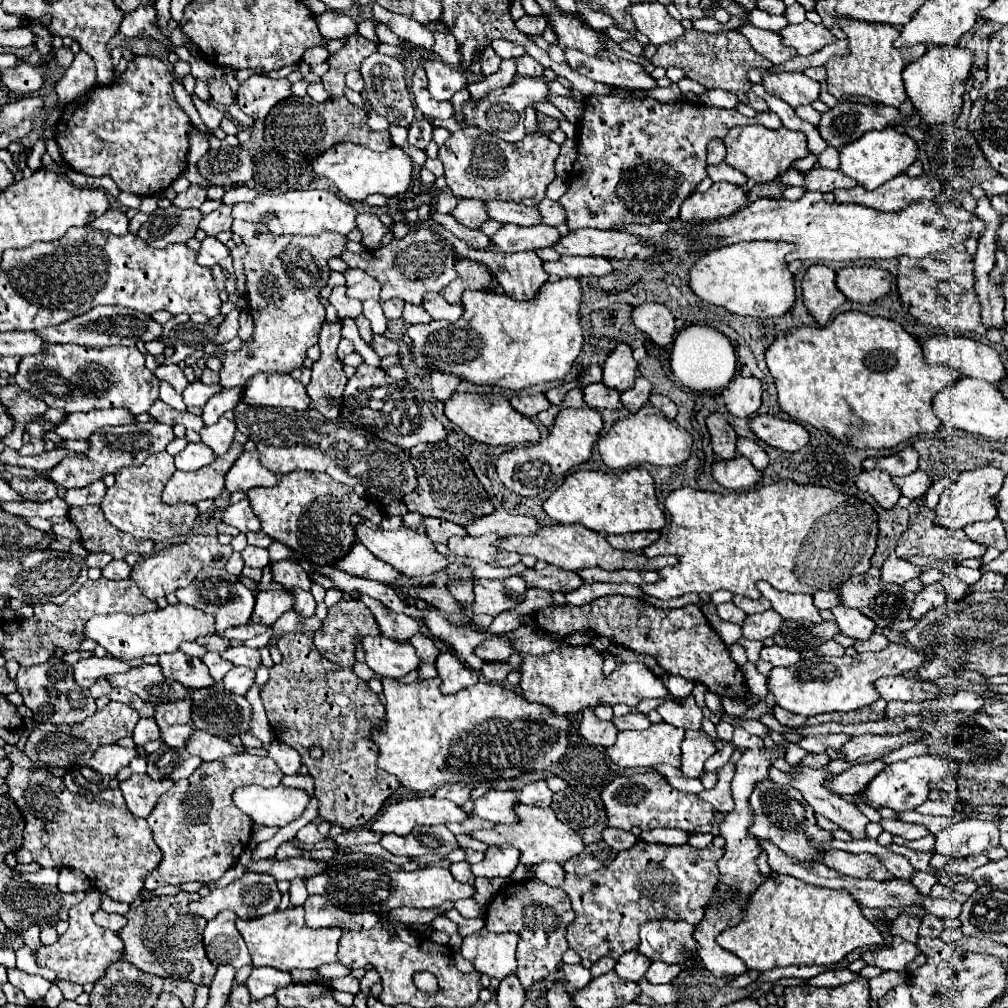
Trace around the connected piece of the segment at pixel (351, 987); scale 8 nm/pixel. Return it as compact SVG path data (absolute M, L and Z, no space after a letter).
M348 975L348 977L340 977L340 979L332 981L332 987L334 987L334 989L338 989L338 991L348 991L348 993L356 995L356 993L358 993L358 989L360 989L360 981L358 981L356 977Z

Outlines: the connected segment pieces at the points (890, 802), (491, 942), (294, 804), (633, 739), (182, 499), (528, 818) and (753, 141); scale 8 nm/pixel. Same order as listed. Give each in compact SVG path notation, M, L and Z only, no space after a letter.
M922 755L922 757L912 757L906 761L898 761L892 765L886 765L880 775L876 775L870 785L866 787L864 803L872 807L890 807L894 811L906 811L906 809L916 809L928 799L930 793L930 783L932 781L942 781L948 775L954 775L958 769L956 761L950 757L936 757L936 755Z
M482 927L464 937L460 953L476 967L476 971L502 981L516 971L516 943L516 933L492 933Z
M242 787L234 793L234 805L252 817L258 825L276 825L284 827L290 821L298 819L306 805L310 803L310 795L304 789L292 787Z
M656 723L650 725L646 731L620 731L618 739L612 747L608 747L608 757L624 767L624 769L634 769L634 767L656 767L660 763L668 763L674 767L680 767L680 743L684 741L684 729L678 729L670 723Z
M232 443L224 457L216 457L214 463L198 471L176 471L166 483L162 499L164 503L200 503L204 499L216 499L224 489L224 477L244 451L242 443Z
M518 805L516 813L520 817L520 823L516 825L496 825L494 829L482 829L474 831L472 837L478 841L484 841L486 845L496 845L496 847L516 847L520 849L522 857L520 861L524 865L536 865L540 861L556 861L564 865L570 857L580 855L584 851L584 841L582 837L568 825L562 823L552 809L540 809L540 807L528 807L528 805Z
M762 125L732 127L728 131L728 135L724 137L724 143L728 147L728 155L726 155L724 163L742 171L748 179L752 179L756 183L774 181L780 173L788 171L794 161L798 161L810 153L806 147L806 137L802 133L790 131L786 127L780 127L776 131L766 129Z

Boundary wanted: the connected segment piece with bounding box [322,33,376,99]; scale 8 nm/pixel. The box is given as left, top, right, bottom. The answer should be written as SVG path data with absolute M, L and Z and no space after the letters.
M360 33L344 37L344 47L338 53L328 57L330 69L326 75L322 75L322 85L324 85L326 93L330 95L330 99L344 95L344 89L346 89L346 85L342 83L344 75L348 71L358 71L362 61L372 53L376 53L374 41L368 41Z

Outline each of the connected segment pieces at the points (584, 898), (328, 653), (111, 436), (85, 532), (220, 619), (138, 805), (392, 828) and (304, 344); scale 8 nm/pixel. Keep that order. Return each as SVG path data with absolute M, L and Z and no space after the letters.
M636 841L636 845L628 851L620 851L618 857L598 871L592 871L584 877L578 877L576 873L566 873L566 881L562 889L568 893L572 901L572 909L576 913L574 923L568 927L566 941L570 949L574 949L580 957L588 957L592 963L596 963L600 957L614 957L620 959L624 953L638 949L638 931L640 925L656 919L670 919L670 921L688 921L692 925L698 925L704 917L704 899L708 899L714 891L714 885L718 881L718 859L722 859L724 849L718 849L714 845L708 845L704 849L694 849L692 845L658 845L658 843L644 843Z
M356 599L350 601L340 601L334 607L328 609L328 617L322 621L322 629L314 633L314 645L320 651L322 657L328 661L334 661L342 667L352 667L356 661L356 637L377 636L381 634L376 619L372 617L370 609Z
M148 421L148 423L136 423L136 425L124 425L124 427L106 427L96 431L90 437L90 451L86 453L86 459L64 459L60 465L56 465L52 471L46 473L48 479L62 485L64 489L72 487L86 487L98 479L102 479L108 473L116 473L124 467L138 467L144 463L144 459L152 453L160 453L166 449L166 445L174 439L174 431L170 425Z
M96 505L70 507L68 519L80 529L82 545L90 553L106 551L114 559L124 559L128 553L138 553L140 557L146 557L154 551L152 541L136 539L128 533L122 533L110 521L106 521L104 513L100 513L100 507Z
M210 567L202 569L198 573L198 577L192 581L192 585L188 585L184 589L178 589L176 597L184 605L190 605L190 607L196 607L196 609L202 609L202 611L214 615L218 633L222 633L230 627L248 625L250 617L252 617L254 603L256 603L254 593L236 575L230 575L226 569L210 569Z
M132 773L132 777L128 781L120 783L120 791L122 791L132 815L146 819L148 813L152 813L152 809L156 807L156 801L160 799L160 795L166 793L168 789L172 789L172 785L174 785L174 781L168 781L168 779L154 781L148 775Z
M416 797L408 801L400 801L384 809L372 823L372 831L378 833L396 833L408 835L416 825L440 825L440 823L462 823L468 813L448 801L436 797Z
M236 219L232 231L242 237L248 245L248 255L244 257L246 267L246 299L250 305L250 315L254 319L254 341L252 345L242 345L238 353L218 351L216 357L222 359L220 385L236 387L246 385L256 373L290 373L302 367L306 359L306 349L318 343L320 321L326 319L324 305L318 299L318 291L328 283L330 267L328 259L342 255L346 251L346 235L322 233L322 235L272 235L266 225L256 225L250 221Z

